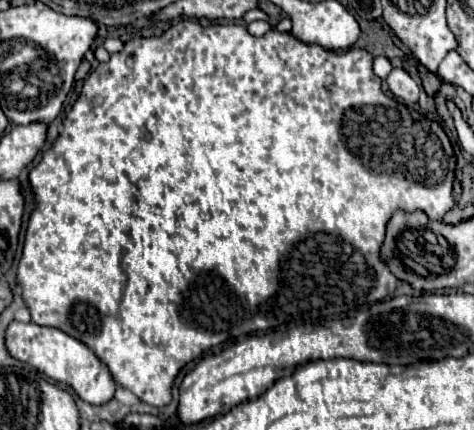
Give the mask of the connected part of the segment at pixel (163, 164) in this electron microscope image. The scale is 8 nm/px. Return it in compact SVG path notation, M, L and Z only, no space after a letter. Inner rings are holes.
M180 19L176 25L172 25L164 35L160 37L136 37L130 39L122 51L110 55L110 59L106 63L100 63L86 79L80 91L80 97L76 99L76 103L72 105L72 111L66 115L64 119L64 127L58 135L58 139L54 141L54 145L42 153L40 163L28 173L28 181L30 187L34 191L34 199L36 199L36 209L32 211L30 219L28 219L28 227L26 227L26 237L24 237L24 251L18 263L18 271L16 271L16 279L18 285L22 287L22 299L32 315L32 321L38 325L46 325L46 327L56 327L64 333L68 333L70 337L82 341L84 345L88 345L94 355L108 367L112 379L116 385L132 391L140 401L154 405L154 407L162 407L170 403L170 389L172 383L178 375L178 371L192 359L200 357L204 351L208 351L214 345L220 345L228 339L240 337L240 335L250 335L250 331L262 331L262 329L274 329L274 327L294 327L294 325L308 325L312 321L320 321L332 315L352 315L362 307L372 305L374 301L382 301L386 295L390 295L396 289L398 279L390 273L390 269L386 269L386 265L382 265L378 253L380 253L380 245L382 245L382 237L384 237L384 229L386 229L386 221L390 219L390 215L396 209L404 209L404 211L416 211L416 209L424 209L428 217L434 219L442 219L446 215L446 211L450 211L456 203L452 199L452 183L454 183L454 169L456 169L456 155L452 149L452 143L448 139L448 135L444 133L444 129L436 123L426 119L424 115L418 115L416 121L410 115L410 109L390 97L386 97L382 93L380 87L380 77L374 75L372 71L372 61L374 57L364 51L364 49L348 49L344 53L336 53L336 51L326 51L318 45L306 45L302 41L298 41L294 35L290 33L282 33L282 31L268 31L262 37L252 37L244 25L208 25L202 27L200 23L194 20Z

